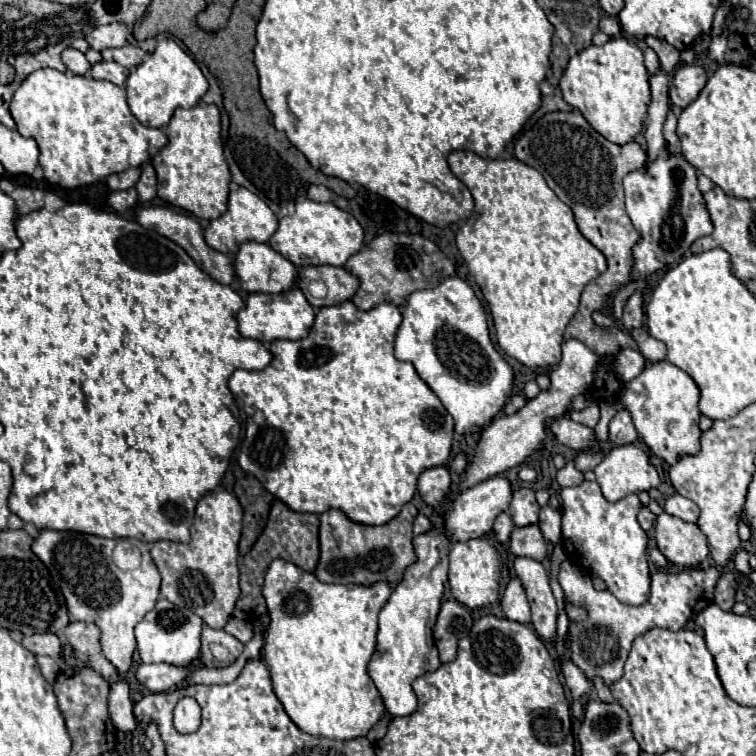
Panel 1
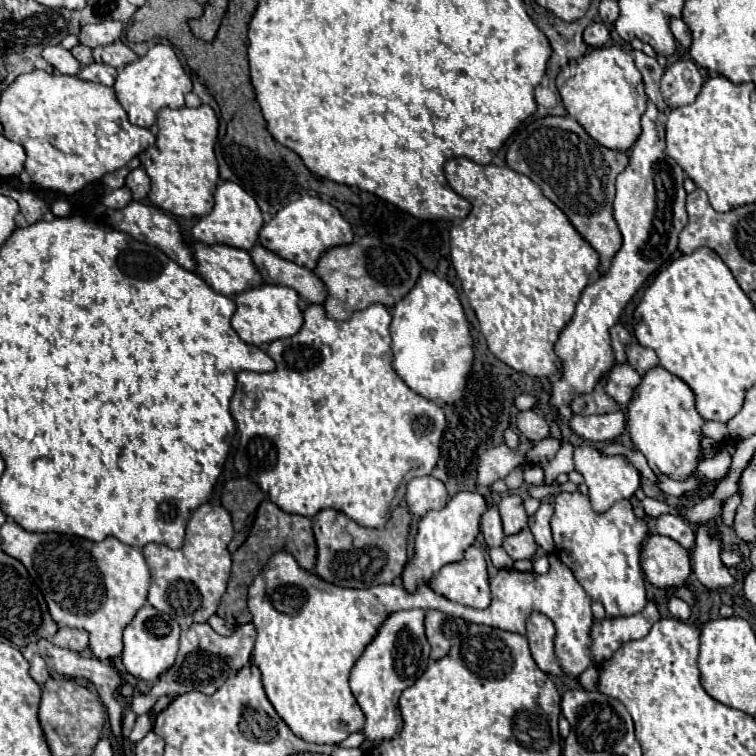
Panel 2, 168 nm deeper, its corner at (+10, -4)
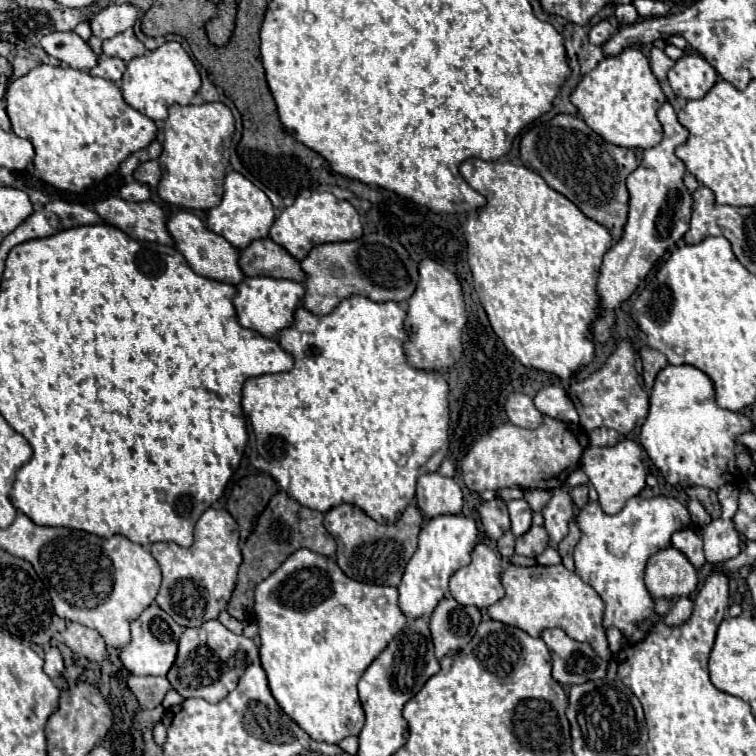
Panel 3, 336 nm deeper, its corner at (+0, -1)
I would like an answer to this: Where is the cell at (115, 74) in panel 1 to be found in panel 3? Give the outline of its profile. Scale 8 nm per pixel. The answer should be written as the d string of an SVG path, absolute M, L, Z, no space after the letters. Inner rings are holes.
M102 57L98 61L98 65L94 69L90 69L90 75L110 79L110 81L118 83L122 79L124 69L126 69L126 63L122 59L118 59L118 57Z

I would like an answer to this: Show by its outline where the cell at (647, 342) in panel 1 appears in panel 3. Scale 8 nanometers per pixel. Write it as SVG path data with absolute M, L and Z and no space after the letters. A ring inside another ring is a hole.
M650 347L642 349L640 357L642 357L642 365L644 365L644 373L642 373L644 387L646 387L646 391L650 391L652 383L654 383L654 379L658 375L658 371L664 369L668 365L668 361L666 361L666 357L662 353L658 353L656 349L650 349Z

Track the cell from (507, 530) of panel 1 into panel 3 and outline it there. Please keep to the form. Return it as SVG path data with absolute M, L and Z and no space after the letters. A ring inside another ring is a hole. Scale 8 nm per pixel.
M502 499L484 501L478 509L478 515L490 539L500 539L510 529L510 517L506 513L506 503Z

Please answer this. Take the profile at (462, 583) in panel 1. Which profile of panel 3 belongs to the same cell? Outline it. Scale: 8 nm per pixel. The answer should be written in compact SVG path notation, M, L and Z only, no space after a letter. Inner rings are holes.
M488 545L472 549L472 561L450 577L450 593L460 605L486 609L504 597L500 583L500 559Z

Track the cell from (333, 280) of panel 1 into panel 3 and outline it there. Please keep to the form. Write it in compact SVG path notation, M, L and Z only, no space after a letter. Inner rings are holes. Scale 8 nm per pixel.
M258 239L252 241L246 249L240 251L238 265L246 277L254 275L266 275L266 277L278 277L278 279L290 279L290 281L304 281L304 273L300 269L300 263L286 253L280 245L274 241Z

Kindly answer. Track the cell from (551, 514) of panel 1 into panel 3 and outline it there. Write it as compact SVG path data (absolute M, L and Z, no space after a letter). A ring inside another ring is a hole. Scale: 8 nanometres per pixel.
M562 485L552 491L548 505L542 509L544 527L554 545L558 545L568 535L568 521L574 515L574 503L570 497L570 487Z

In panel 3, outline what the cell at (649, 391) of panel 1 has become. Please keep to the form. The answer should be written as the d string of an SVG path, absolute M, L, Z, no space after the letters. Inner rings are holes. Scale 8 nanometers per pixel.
M668 365L658 373L654 387L650 391L650 411L640 431L640 443L648 451L652 463L662 473L662 477L670 485L680 485L684 489L688 487L708 487L712 491L718 491L726 483L740 483L744 477L736 465L736 459L742 451L746 451L746 445L738 443L736 439L748 431L754 429L754 423L750 417L742 413L734 413L728 409L720 409L716 405L716 393L712 379L696 369L694 365Z

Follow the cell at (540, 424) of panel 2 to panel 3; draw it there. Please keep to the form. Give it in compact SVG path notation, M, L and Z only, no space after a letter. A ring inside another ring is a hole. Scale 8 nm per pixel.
M512 393L508 395L504 403L504 411L510 419L510 423L526 429L536 429L542 423L542 413L536 411L532 399L524 393Z

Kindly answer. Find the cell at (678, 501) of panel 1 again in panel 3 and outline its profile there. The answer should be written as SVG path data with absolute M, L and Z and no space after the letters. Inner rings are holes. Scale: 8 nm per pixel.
M682 529L678 533L674 533L672 537L672 547L676 547L678 551L682 551L686 555L686 559L696 567L702 569L702 565L706 563L704 559L704 551L702 551L702 537L698 531L694 529Z

